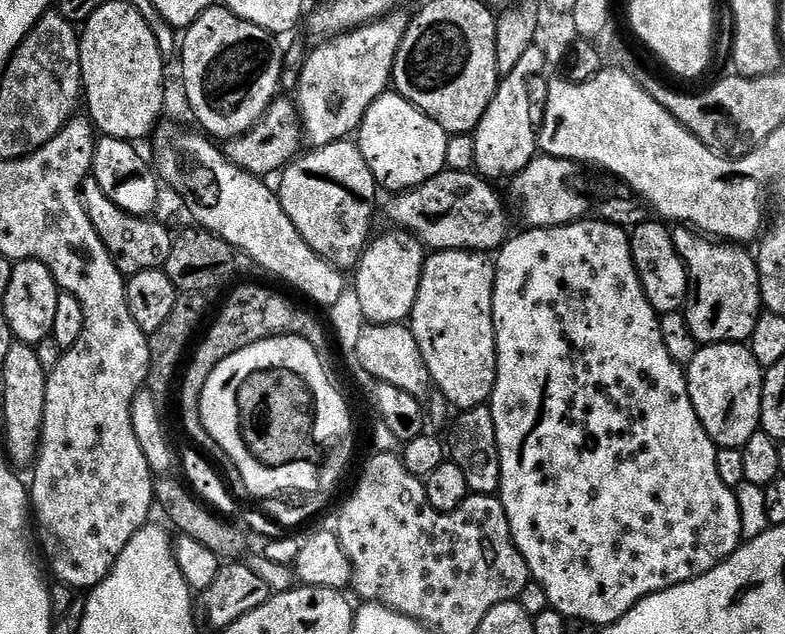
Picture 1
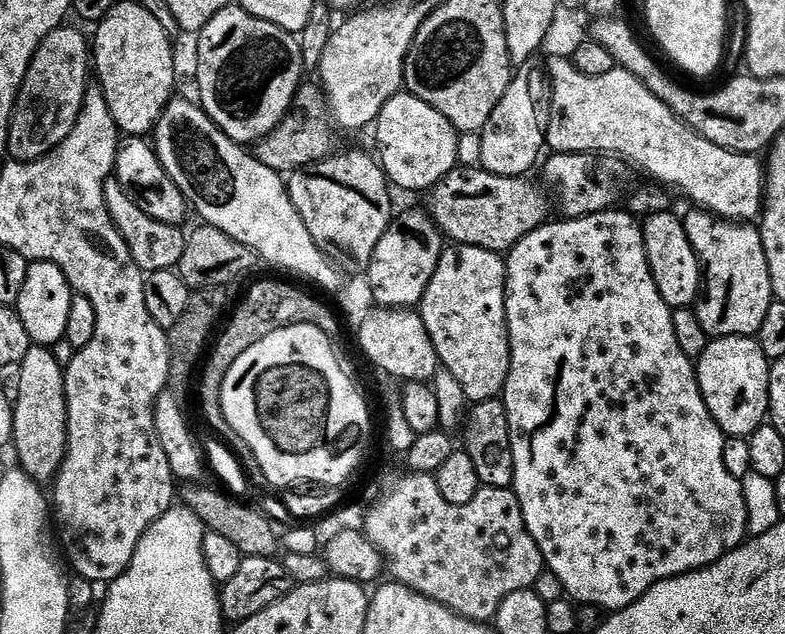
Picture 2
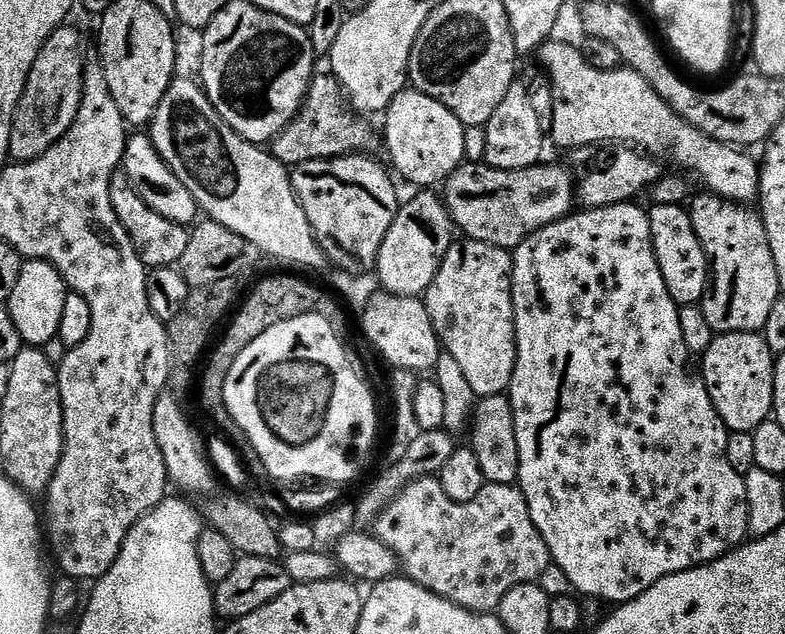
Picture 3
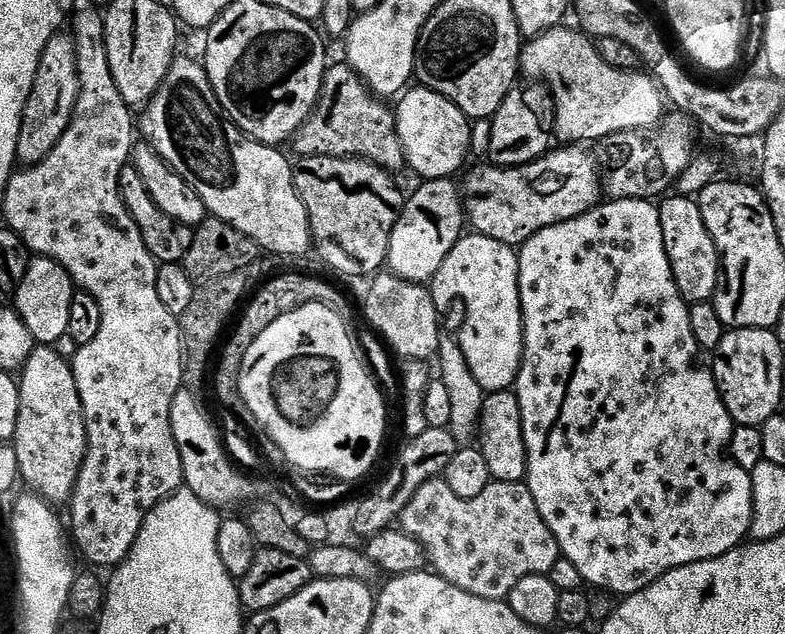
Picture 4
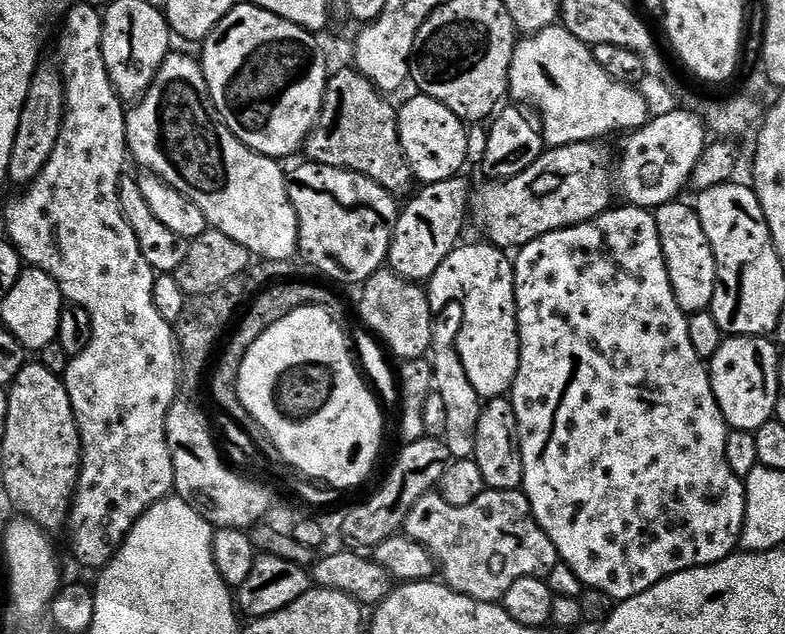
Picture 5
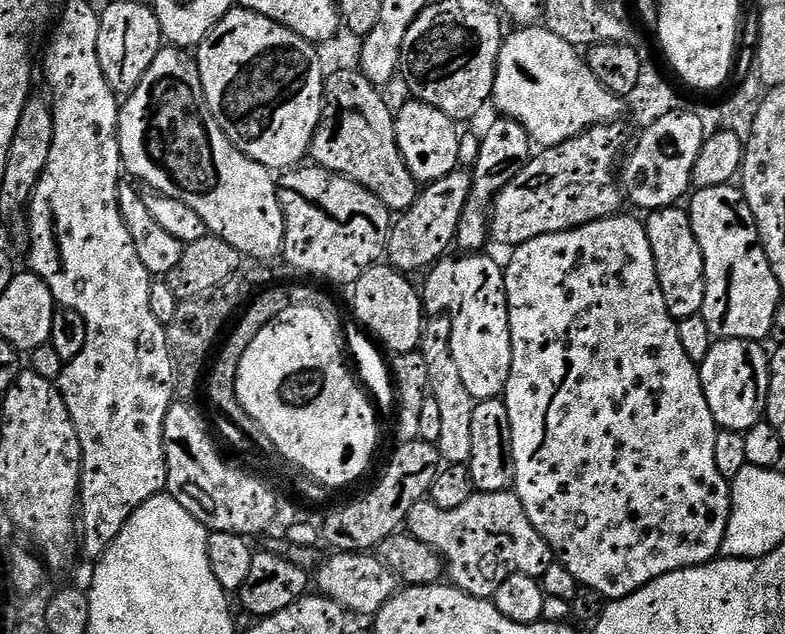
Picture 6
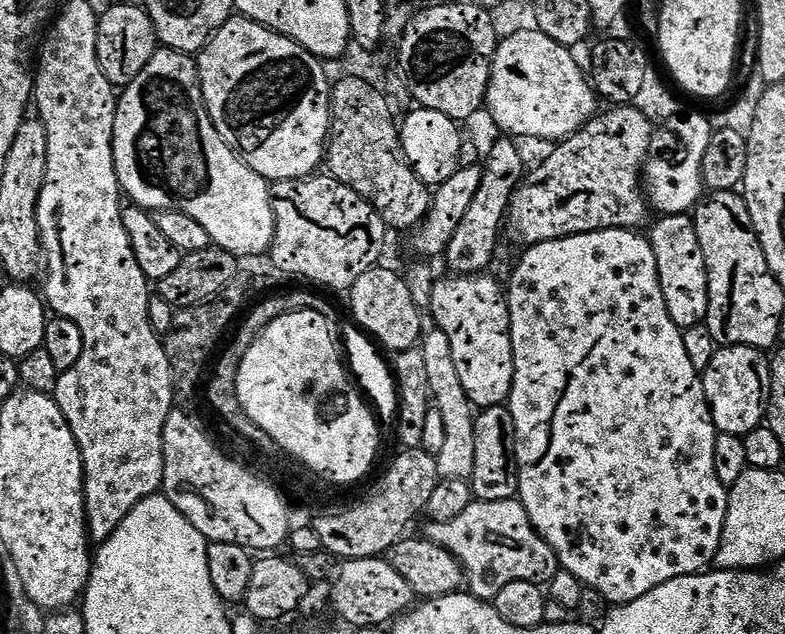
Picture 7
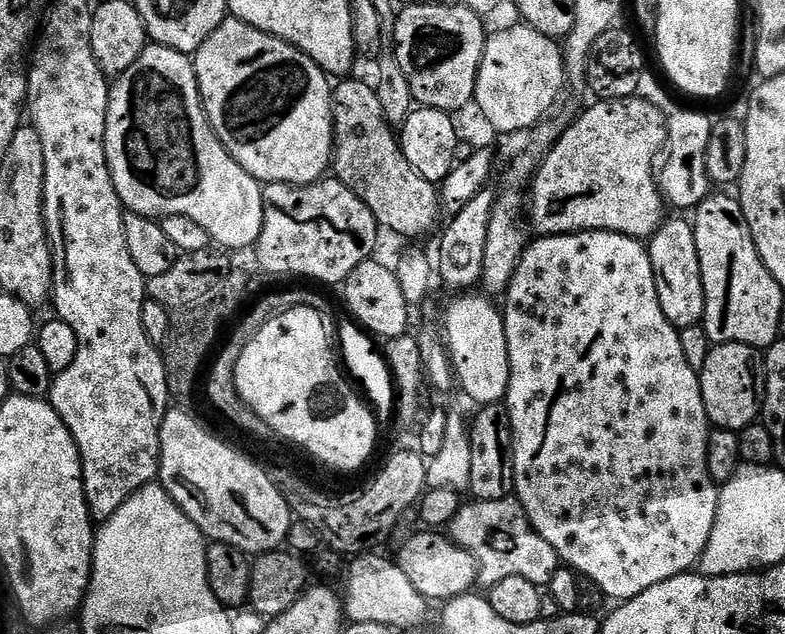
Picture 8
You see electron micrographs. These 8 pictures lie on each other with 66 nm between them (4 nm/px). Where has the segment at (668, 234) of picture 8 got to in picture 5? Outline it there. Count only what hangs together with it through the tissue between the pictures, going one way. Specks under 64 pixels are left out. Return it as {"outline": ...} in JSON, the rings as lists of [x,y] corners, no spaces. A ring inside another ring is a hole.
{"outline":[[[673,202],[655,209],[656,226],[664,266],[668,271],[670,286],[678,306],[685,314],[700,312],[709,307],[716,289],[716,259],[710,242],[702,230],[702,222],[696,216],[695,207],[688,208],[681,202]]]}

